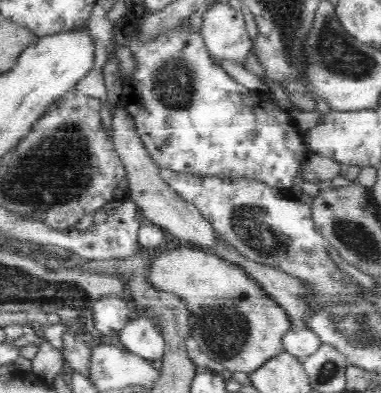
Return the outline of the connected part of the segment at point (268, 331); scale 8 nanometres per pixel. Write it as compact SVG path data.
M181 244L176 245L173 250L158 254L153 259L151 267L144 273L144 278L159 292L176 294L180 300L186 302L190 314L189 335L198 343L201 351L216 363L222 363L228 371L252 374L269 359L283 352L283 335L294 328L287 313L278 304L272 302L254 280L247 278L246 272L202 247L199 250L197 246Z

